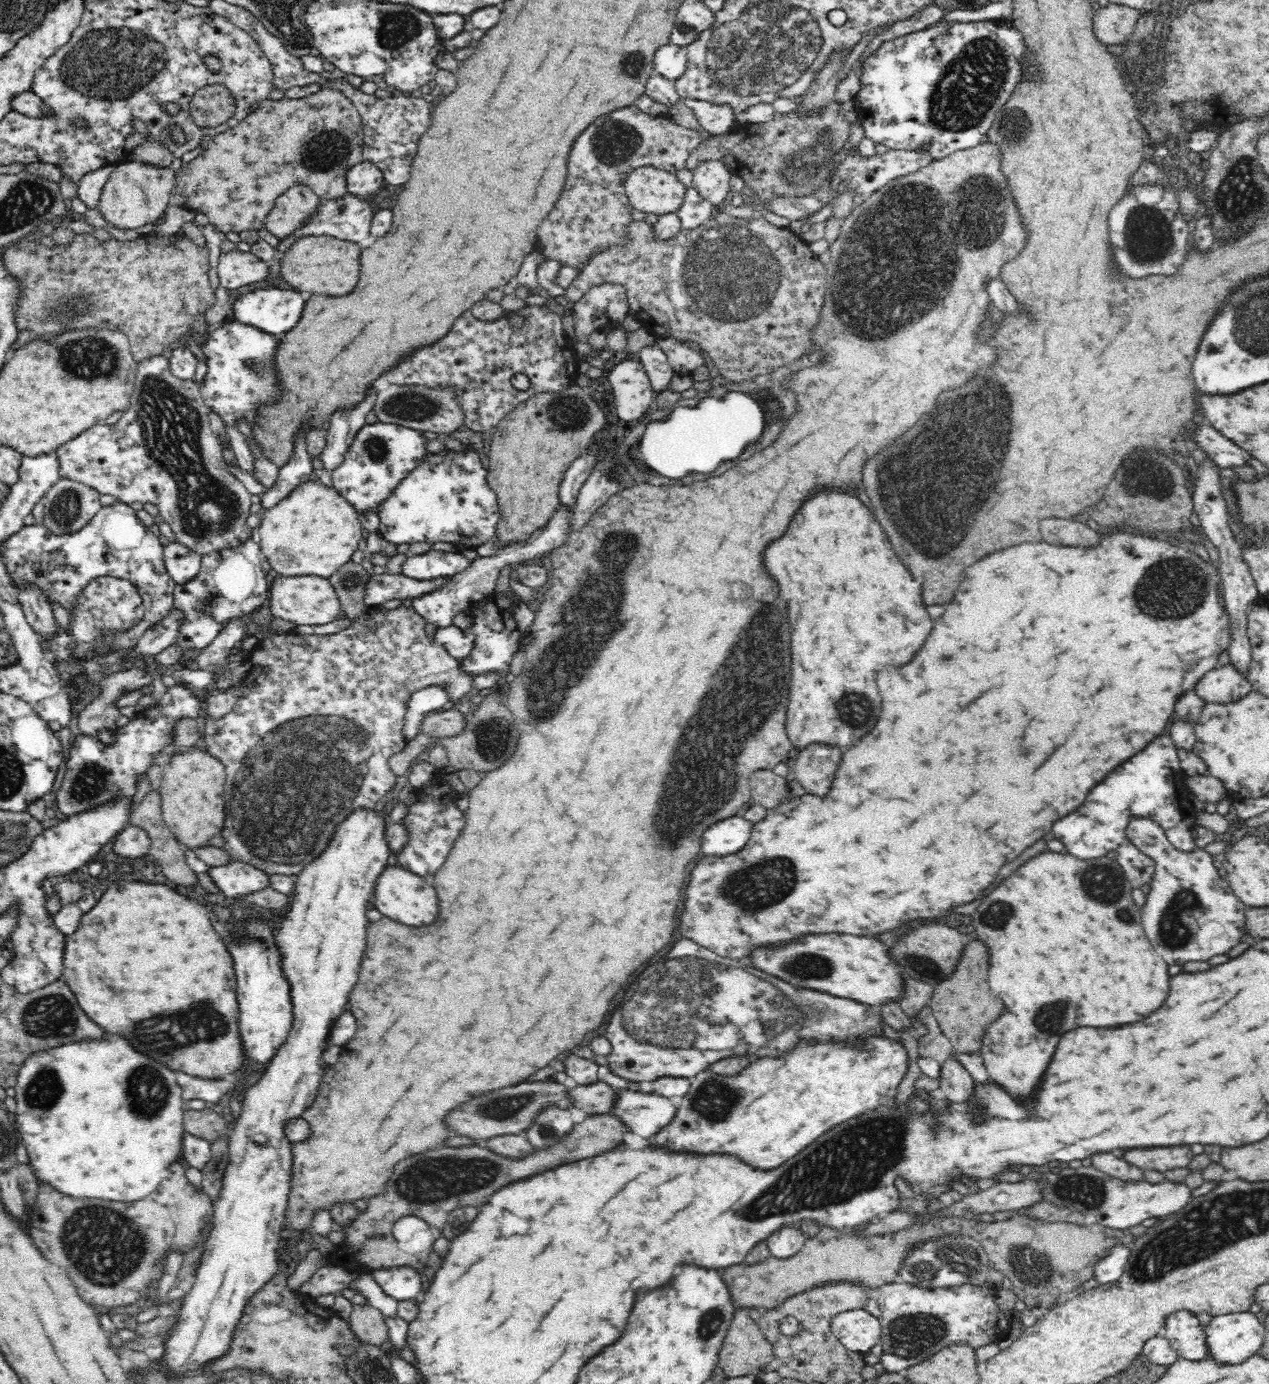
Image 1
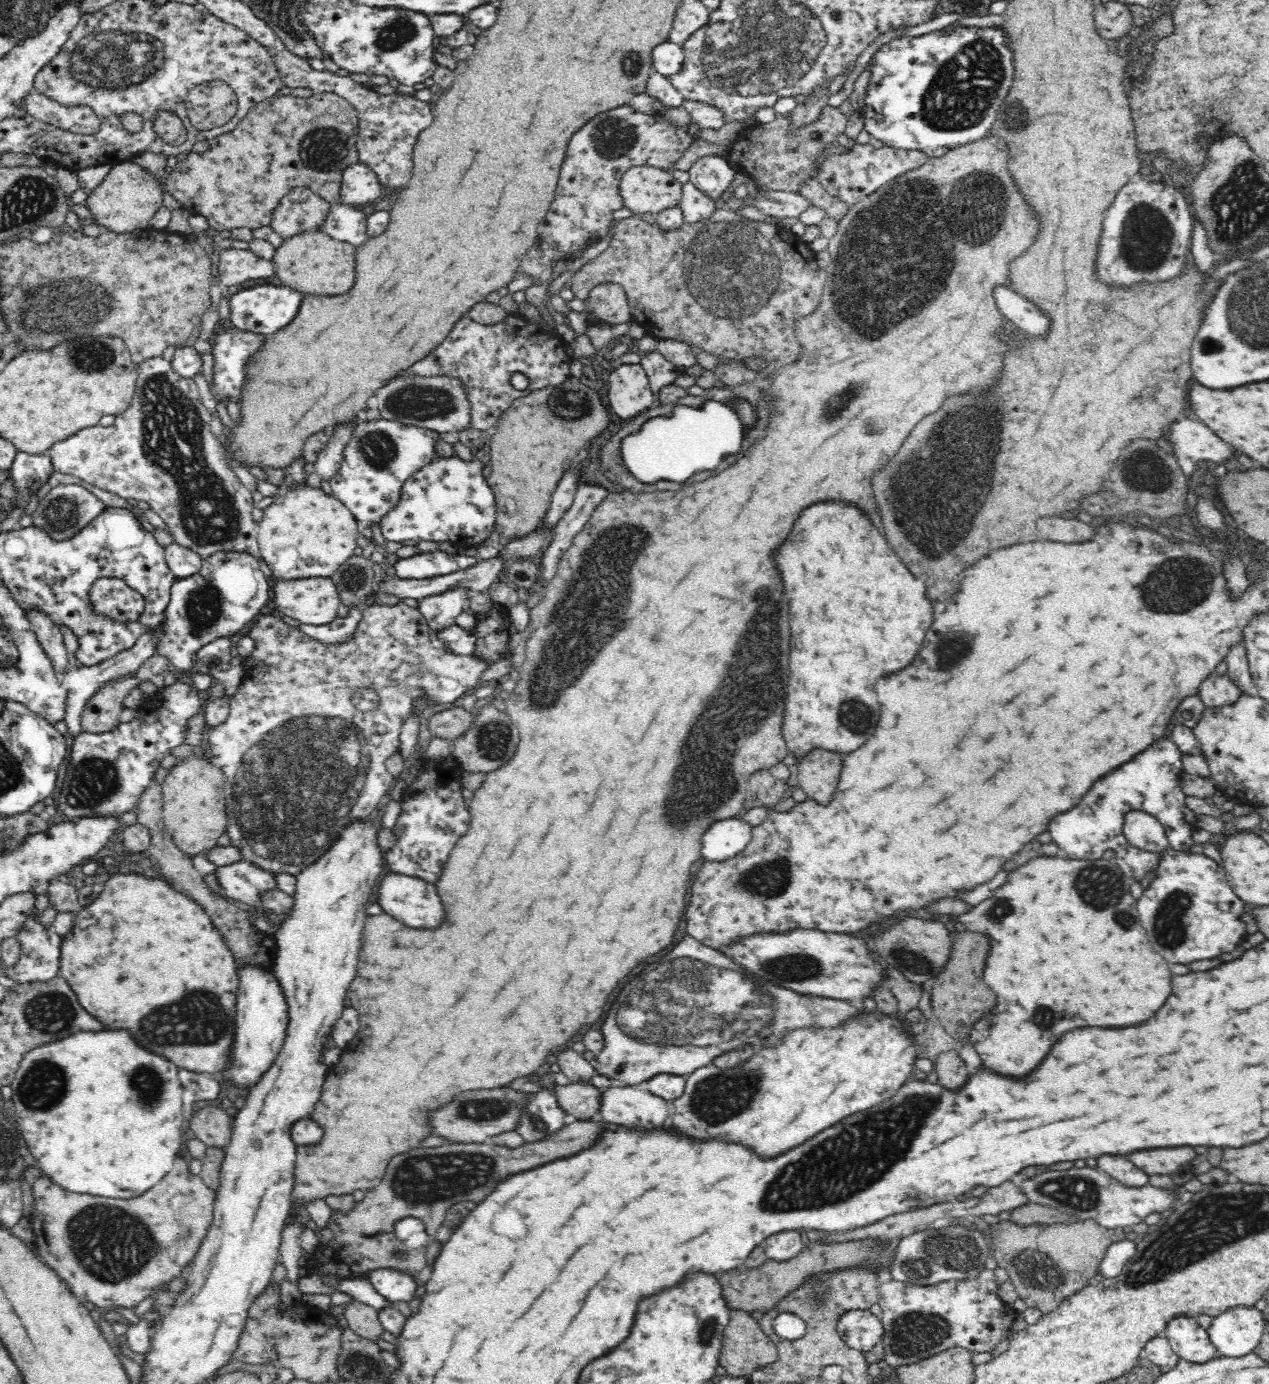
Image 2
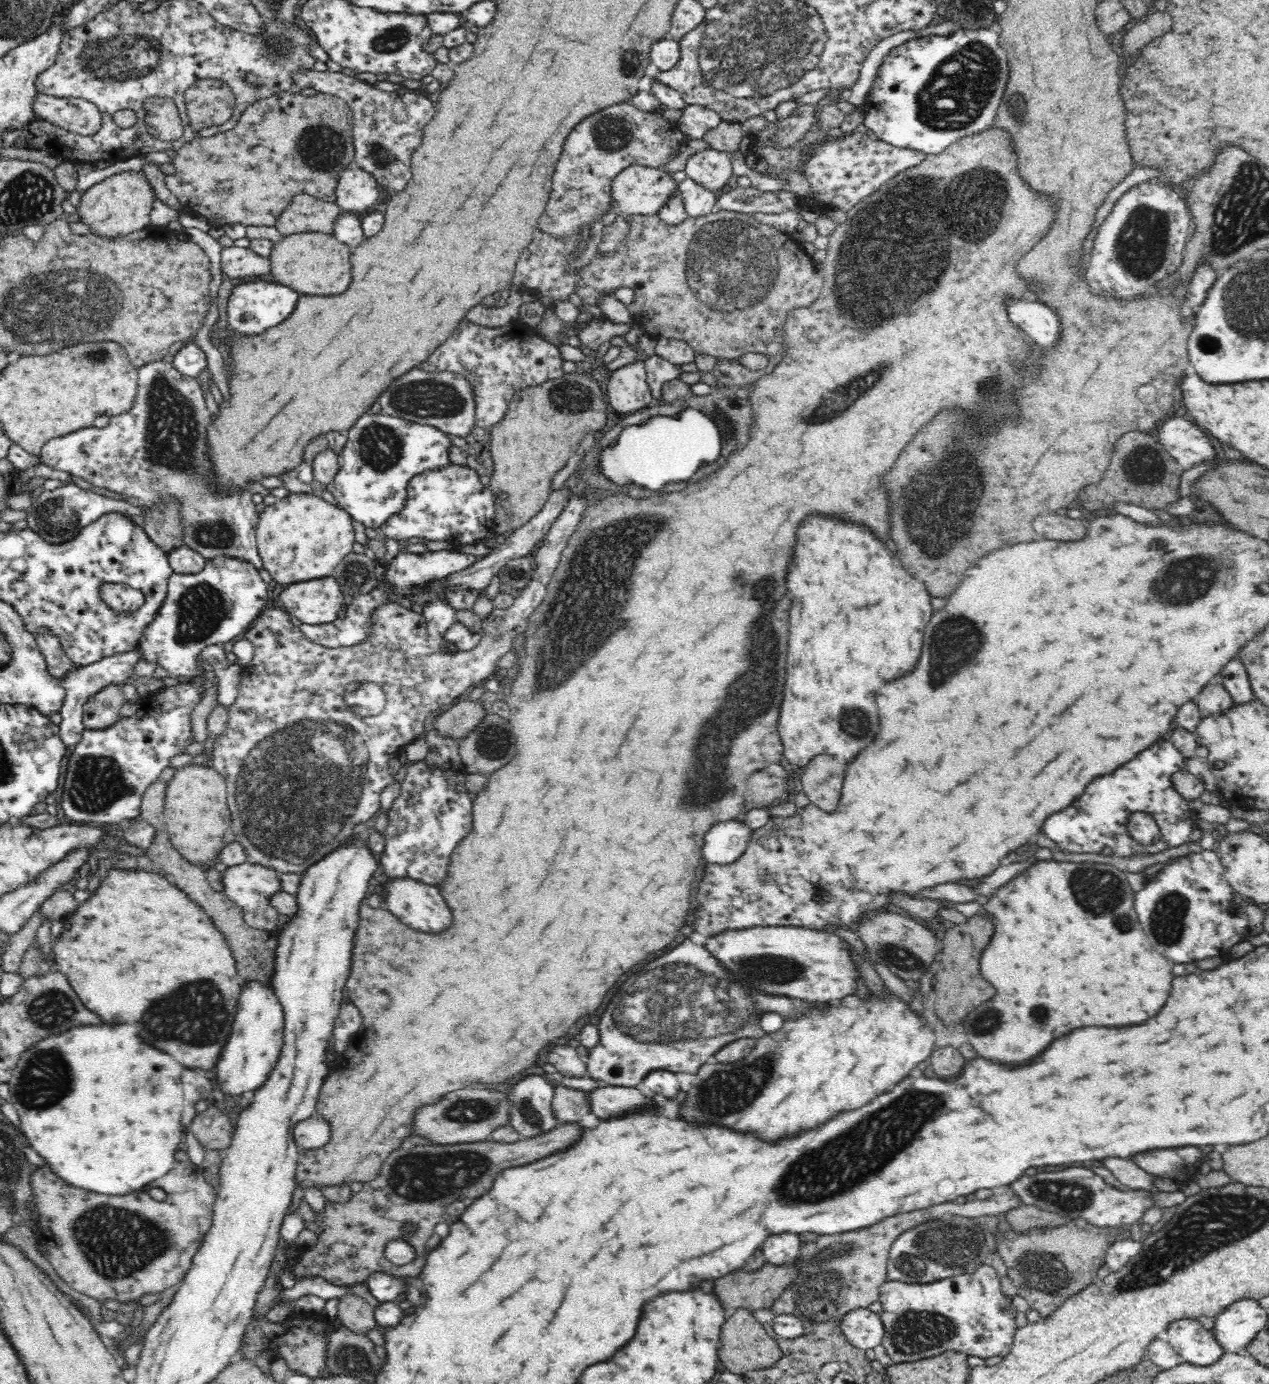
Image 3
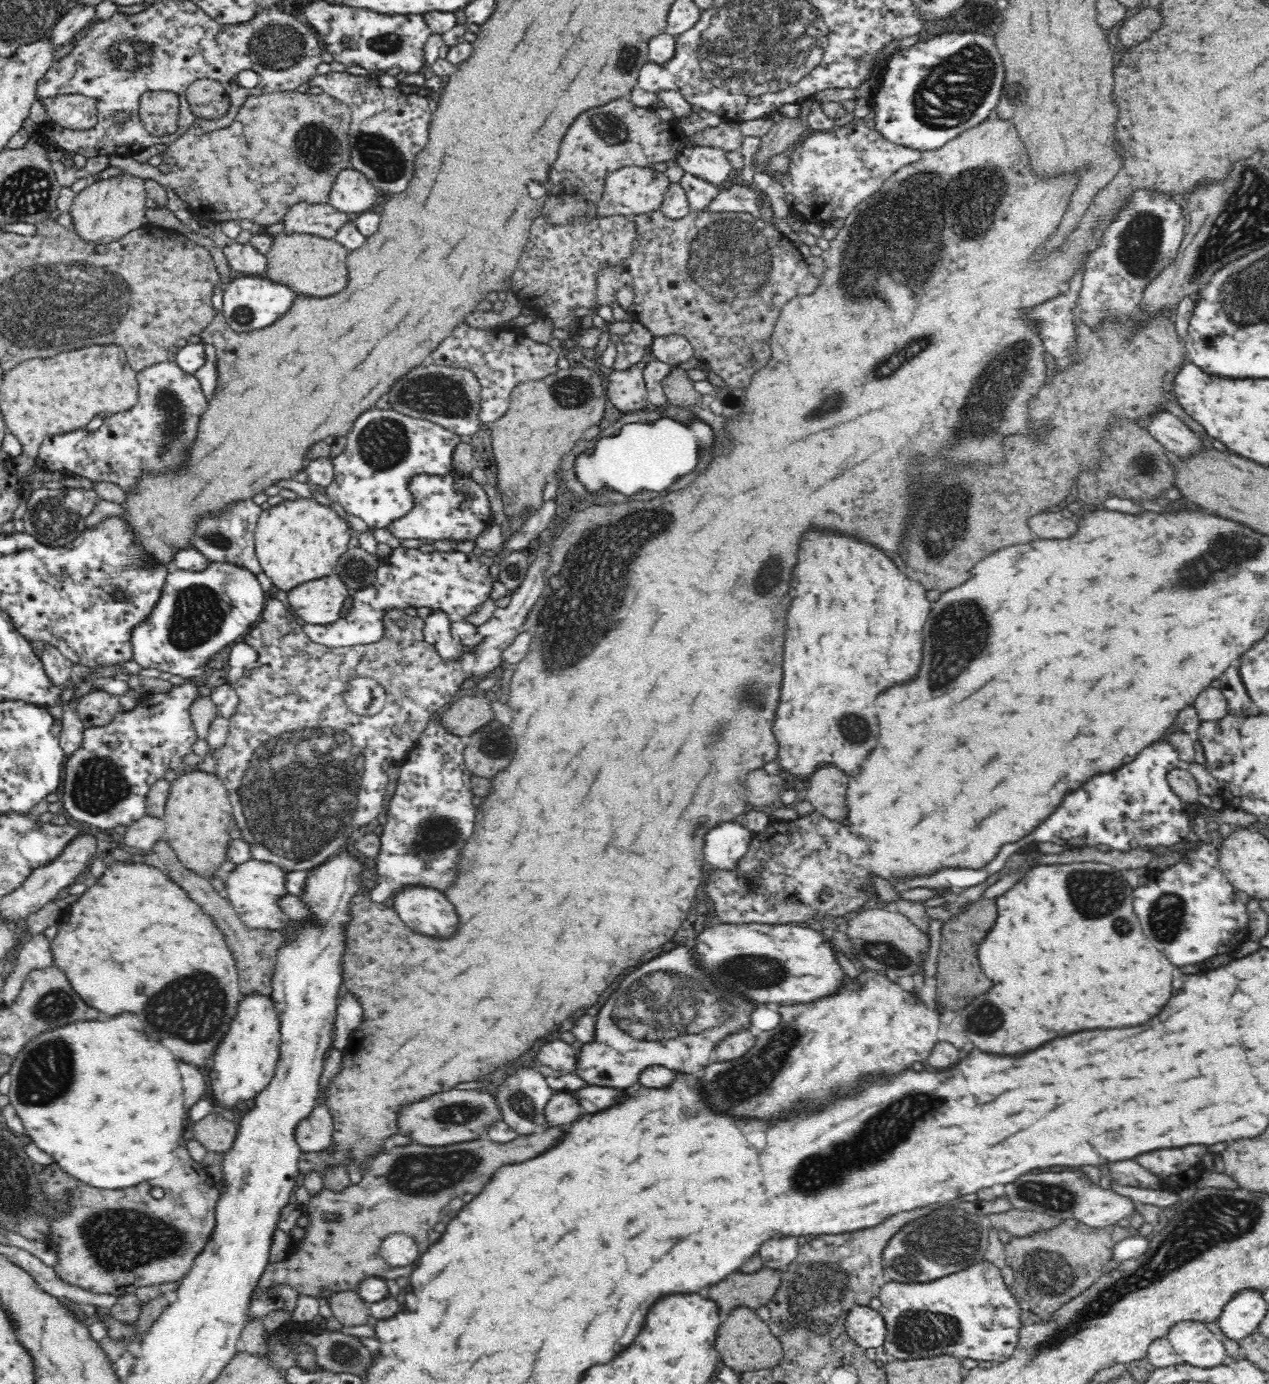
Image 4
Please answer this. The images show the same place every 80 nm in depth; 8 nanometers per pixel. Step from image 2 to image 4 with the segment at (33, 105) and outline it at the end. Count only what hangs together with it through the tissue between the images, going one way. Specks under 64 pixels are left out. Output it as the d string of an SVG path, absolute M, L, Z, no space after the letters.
M61 95L41 100L50 123L67 129L89 129L98 120L96 102L81 95Z

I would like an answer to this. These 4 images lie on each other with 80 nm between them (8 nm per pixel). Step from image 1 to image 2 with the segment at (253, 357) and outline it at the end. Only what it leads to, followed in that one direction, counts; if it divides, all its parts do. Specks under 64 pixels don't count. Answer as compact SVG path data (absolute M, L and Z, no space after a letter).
M219 327L212 338L212 354L214 355L214 369L212 374L212 383L210 383L210 392L214 396L224 398L226 394L236 398L236 386L240 386L240 378L244 378L244 372L240 370L240 366L244 366L244 354L248 354L248 350L256 350L256 346L260 344L260 336L250 332L241 332L236 328L230 329Z

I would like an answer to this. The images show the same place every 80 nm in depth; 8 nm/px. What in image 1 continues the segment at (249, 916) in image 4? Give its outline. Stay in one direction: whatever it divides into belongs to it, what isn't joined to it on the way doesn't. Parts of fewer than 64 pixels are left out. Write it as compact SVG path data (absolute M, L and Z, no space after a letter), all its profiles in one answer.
M233 860L226 866L210 867L207 873L221 892L230 898L243 900L271 886L270 875L247 862Z

